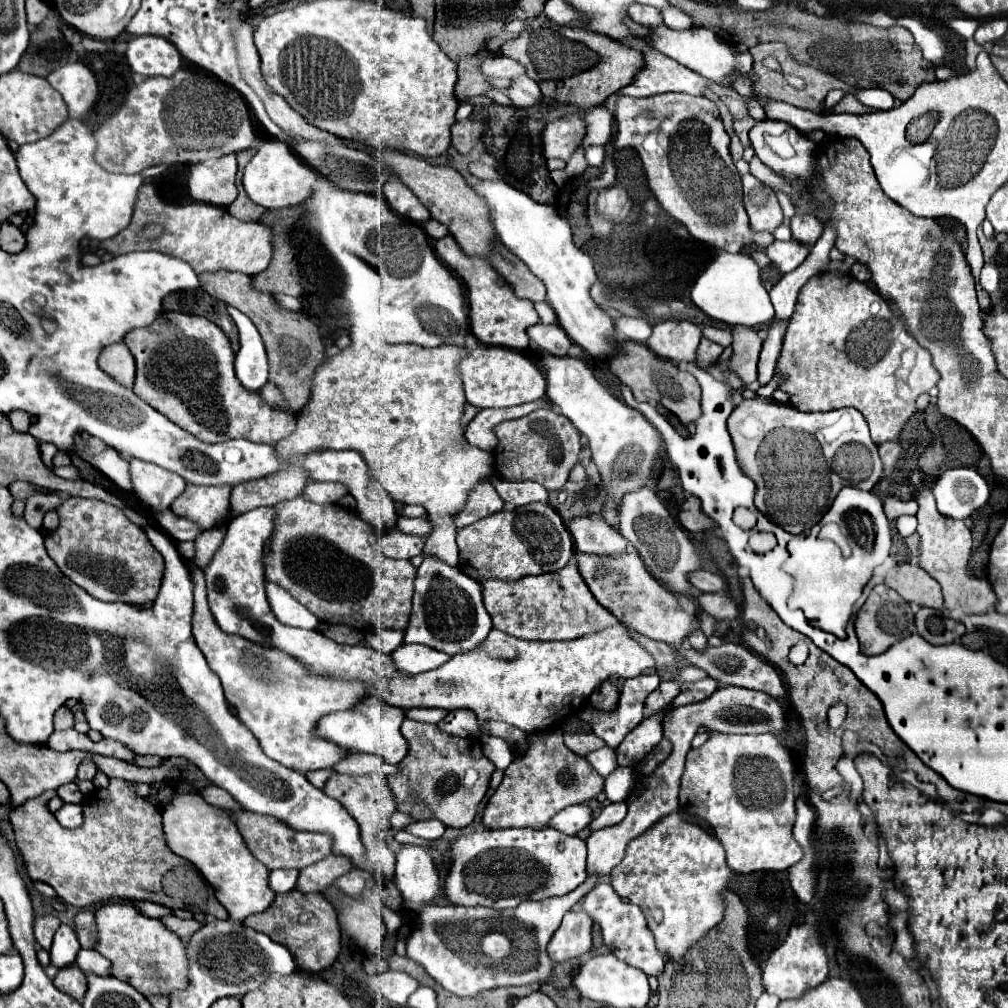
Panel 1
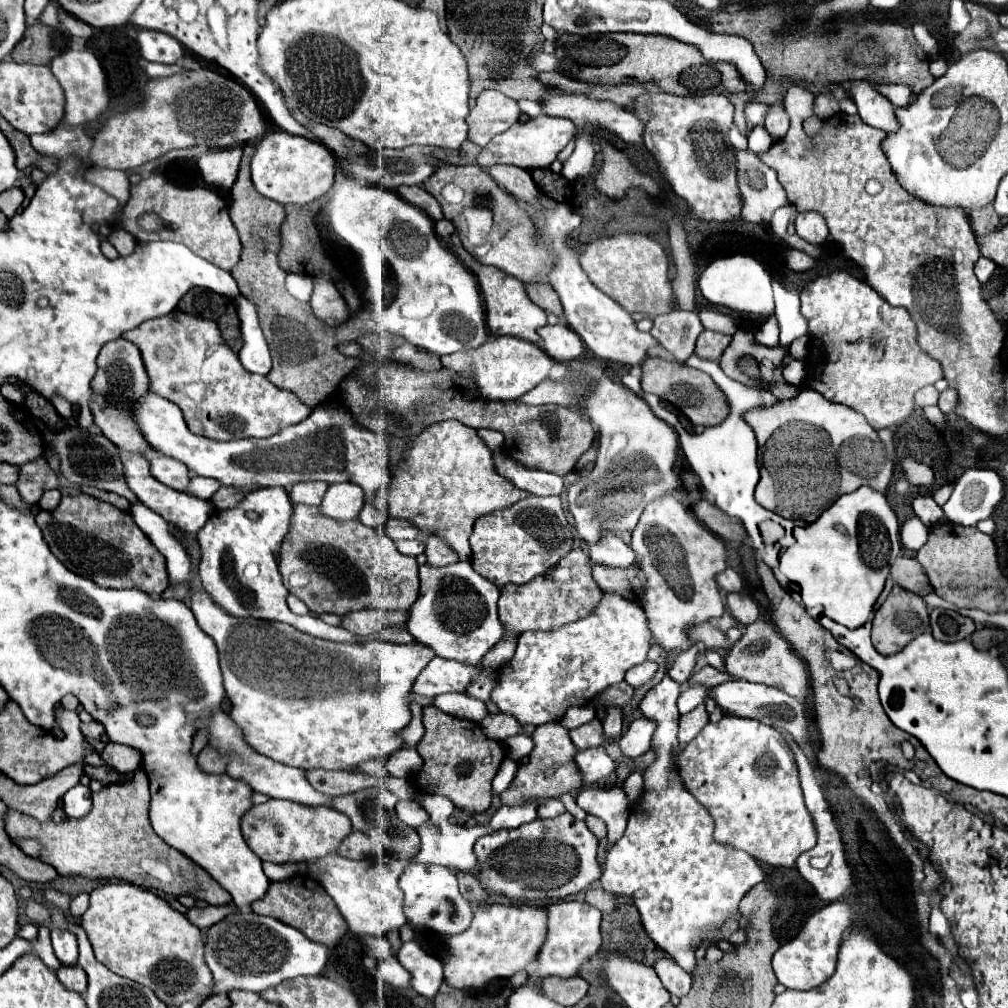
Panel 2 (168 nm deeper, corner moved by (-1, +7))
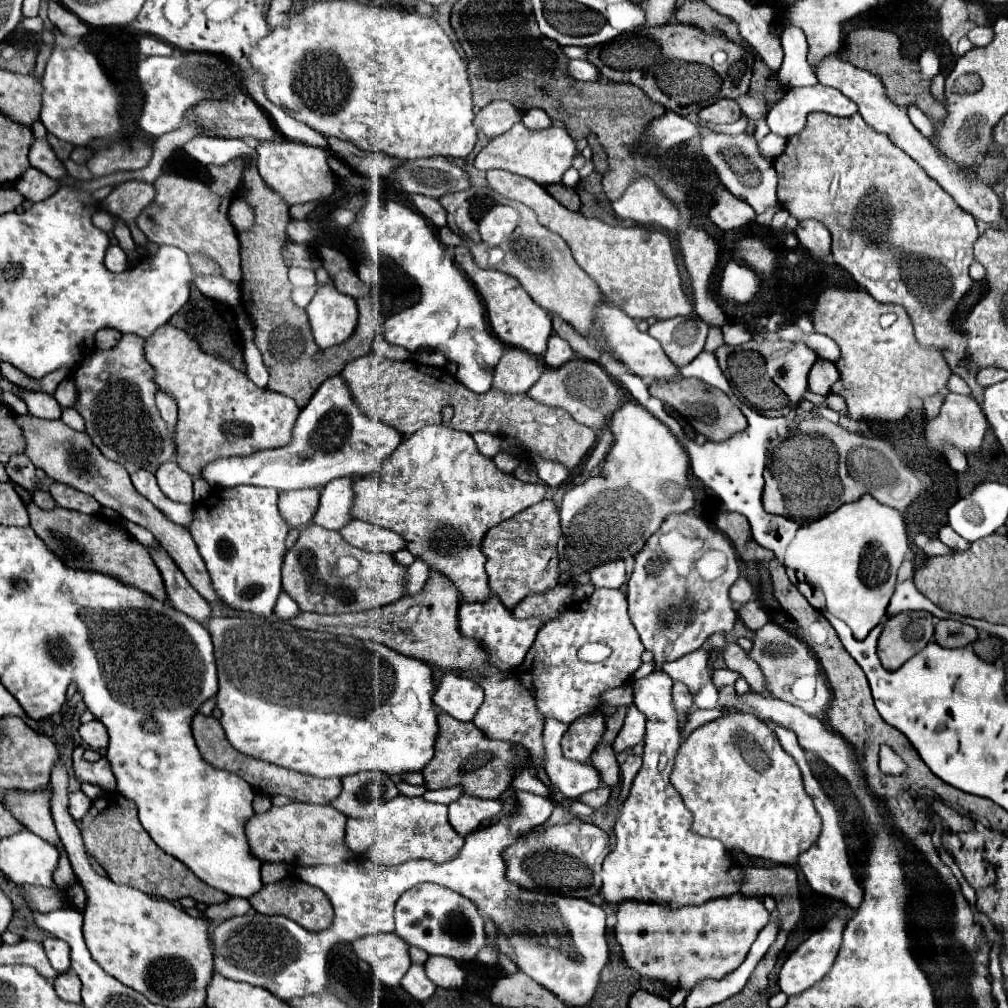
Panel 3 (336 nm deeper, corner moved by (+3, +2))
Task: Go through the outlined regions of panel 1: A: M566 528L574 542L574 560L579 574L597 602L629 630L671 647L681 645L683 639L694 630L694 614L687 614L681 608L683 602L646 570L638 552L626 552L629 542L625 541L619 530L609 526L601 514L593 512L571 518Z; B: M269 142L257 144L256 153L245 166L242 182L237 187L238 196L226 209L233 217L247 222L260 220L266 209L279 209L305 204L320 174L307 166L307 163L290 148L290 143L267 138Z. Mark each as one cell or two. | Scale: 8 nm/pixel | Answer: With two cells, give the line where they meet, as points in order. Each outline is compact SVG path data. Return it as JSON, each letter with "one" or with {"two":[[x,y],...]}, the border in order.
{"A":{"two":[[575,552],[602,555],[625,552]]},"B":{"two":[[242,182],[242,188],[246,196],[265,209]]}}

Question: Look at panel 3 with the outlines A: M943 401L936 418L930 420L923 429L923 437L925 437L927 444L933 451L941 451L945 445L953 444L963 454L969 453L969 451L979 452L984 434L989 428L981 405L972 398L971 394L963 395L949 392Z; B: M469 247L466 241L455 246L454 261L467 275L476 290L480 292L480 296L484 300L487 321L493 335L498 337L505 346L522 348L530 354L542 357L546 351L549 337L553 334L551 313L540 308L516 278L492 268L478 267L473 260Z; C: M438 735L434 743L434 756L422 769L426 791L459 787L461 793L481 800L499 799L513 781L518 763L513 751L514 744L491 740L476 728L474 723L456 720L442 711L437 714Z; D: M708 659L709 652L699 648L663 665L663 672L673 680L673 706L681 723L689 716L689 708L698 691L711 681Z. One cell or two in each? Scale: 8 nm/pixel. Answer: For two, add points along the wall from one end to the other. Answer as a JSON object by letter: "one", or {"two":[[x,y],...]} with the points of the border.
{"A":"one","B":"one","C":"one","D":{"two":[[673,681],[681,681],[694,697]]}}

